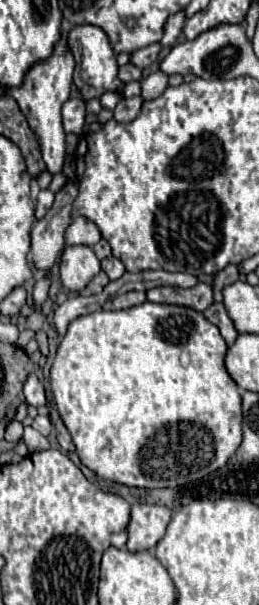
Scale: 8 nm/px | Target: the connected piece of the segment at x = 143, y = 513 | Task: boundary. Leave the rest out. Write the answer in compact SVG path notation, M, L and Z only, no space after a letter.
M135 504L131 508L127 550L131 552L153 550L155 544L163 538L169 520L171 520L171 510L165 506Z

